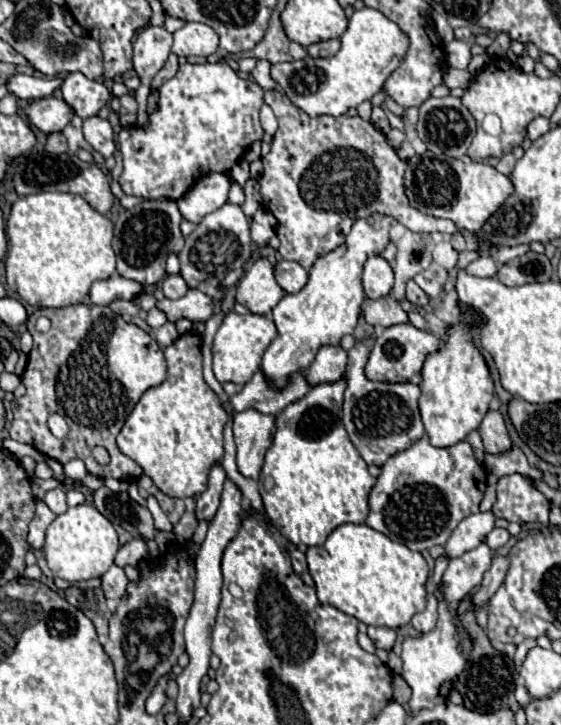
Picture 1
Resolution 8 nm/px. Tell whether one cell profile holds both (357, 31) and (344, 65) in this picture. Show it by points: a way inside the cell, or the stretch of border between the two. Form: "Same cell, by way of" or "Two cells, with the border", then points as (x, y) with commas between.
Same cell, by way of (350, 48)

